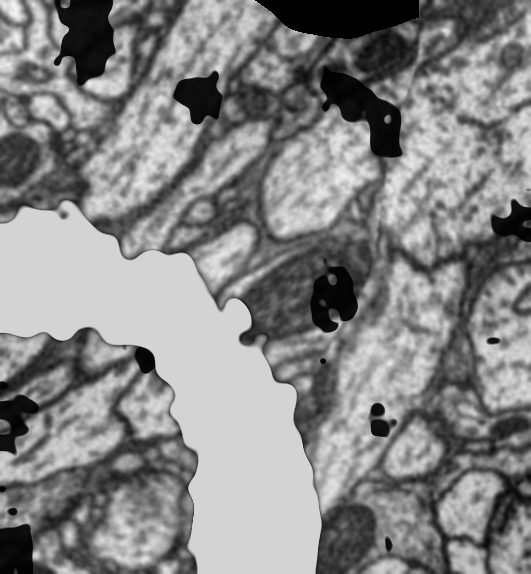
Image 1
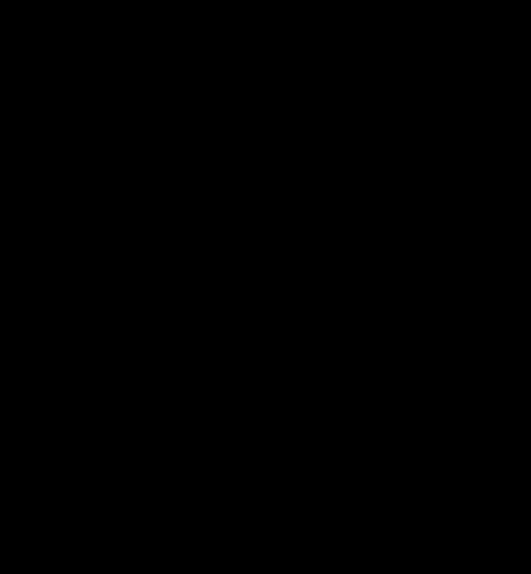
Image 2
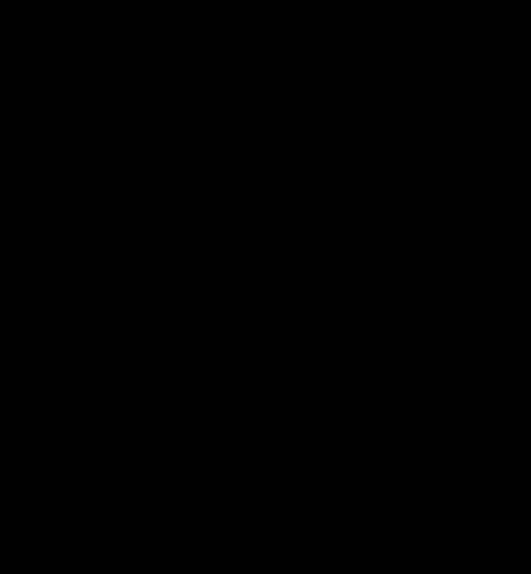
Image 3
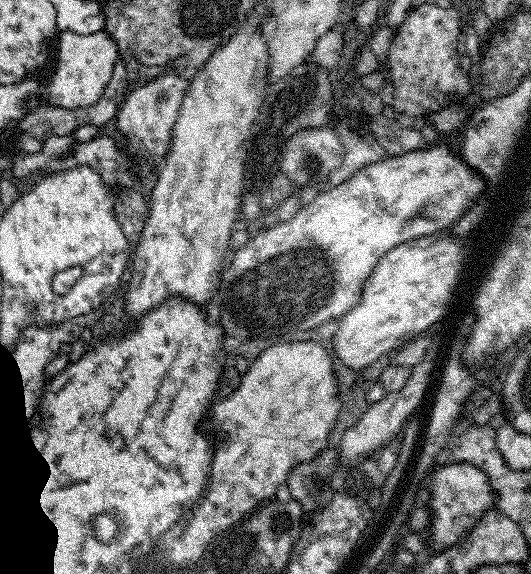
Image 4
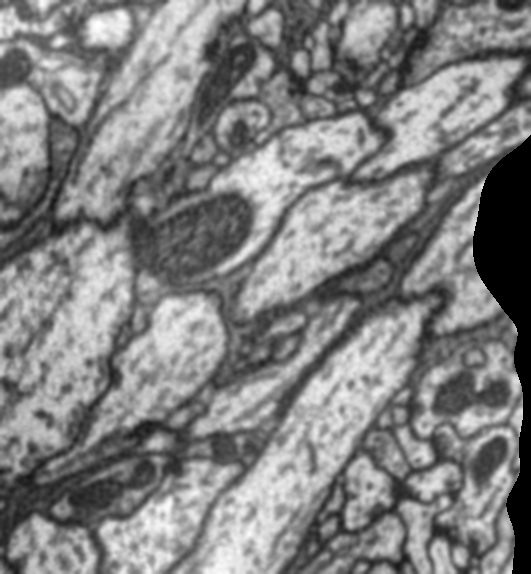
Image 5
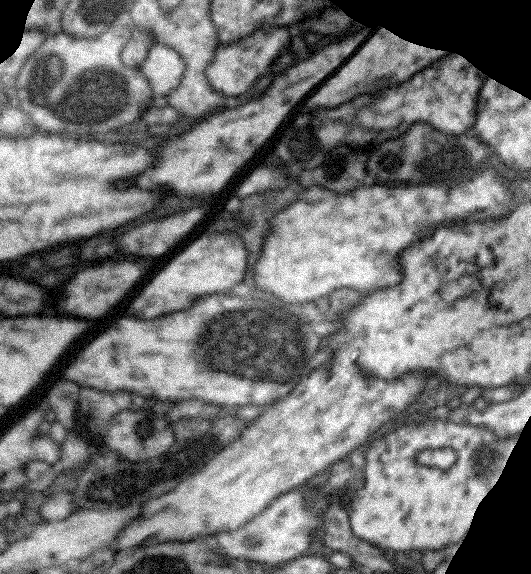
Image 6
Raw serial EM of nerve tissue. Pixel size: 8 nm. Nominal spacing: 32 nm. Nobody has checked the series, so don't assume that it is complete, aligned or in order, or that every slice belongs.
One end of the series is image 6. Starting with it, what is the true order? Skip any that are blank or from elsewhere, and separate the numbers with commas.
6, 4, 1, 5

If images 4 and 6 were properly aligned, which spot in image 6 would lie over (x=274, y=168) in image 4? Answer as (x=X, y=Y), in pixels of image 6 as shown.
(x=181, y=445)

